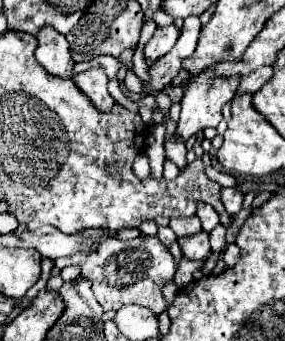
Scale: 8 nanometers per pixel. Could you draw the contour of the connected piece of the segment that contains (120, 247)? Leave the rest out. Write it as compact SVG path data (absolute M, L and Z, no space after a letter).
M108 237L100 241L100 247L90 253L76 253L72 257L56 259L54 265L58 269L78 265L82 269L82 277L92 281L92 291L102 305L104 311L118 311L122 305L142 305L142 307L158 307L164 303L162 285L171 281L176 272L174 258L170 251L160 243L158 237L138 237L130 241L120 241Z

